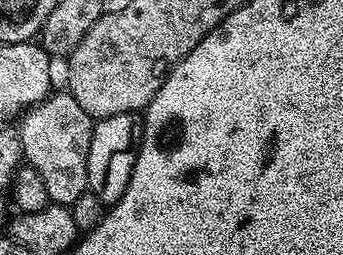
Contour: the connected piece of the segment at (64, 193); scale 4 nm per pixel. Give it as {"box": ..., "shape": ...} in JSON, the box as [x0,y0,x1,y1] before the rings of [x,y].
{"box":[16,91,94,207],"shape":[[[54,91],[38,105],[27,109],[16,128],[25,164],[40,171],[51,202],[67,207],[74,205],[76,199],[88,191],[88,147],[94,130],[88,111],[84,111],[68,91]]]}

